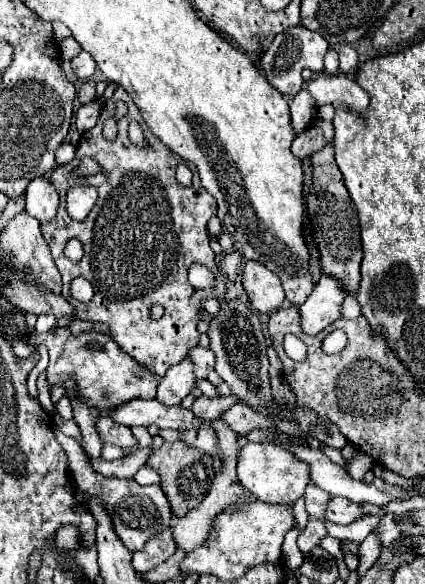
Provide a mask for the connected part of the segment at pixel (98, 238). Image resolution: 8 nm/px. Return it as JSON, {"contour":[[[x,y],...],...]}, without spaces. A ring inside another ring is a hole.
{"contour":[[[118,86],[114,96],[104,104],[98,124],[92,130],[82,134],[78,150],[76,150],[76,158],[70,164],[56,168],[50,174],[50,182],[56,188],[56,192],[60,194],[60,208],[58,208],[58,214],[54,216],[54,220],[50,220],[48,224],[42,224],[42,236],[48,242],[54,262],[62,274],[62,282],[64,282],[62,294],[70,294],[70,280],[76,276],[84,276],[94,286],[94,298],[88,304],[82,304],[82,302],[76,302],[70,298],[70,304],[76,306],[76,316],[82,320],[94,320],[94,322],[108,324],[111,338],[134,360],[144,364],[146,368],[154,370],[154,374],[160,378],[166,374],[166,370],[170,366],[178,364],[188,354],[188,350],[198,346],[198,338],[200,338],[200,332],[198,332],[200,314],[198,312],[202,310],[202,300],[208,296],[218,298],[218,296],[226,294],[226,280],[216,264],[216,254],[210,248],[210,234],[206,230],[206,222],[216,214],[216,200],[212,198],[212,194],[208,194],[204,190],[198,176],[194,176],[190,186],[182,186],[176,180],[176,166],[180,162],[184,162],[184,158],[180,158],[178,154],[172,154],[172,150],[168,150],[168,146],[164,146],[148,130],[140,110],[132,102],[130,94]],[[116,100],[124,100],[128,104],[128,116],[118,120],[116,140],[106,140],[102,134],[102,128],[104,128],[104,122],[114,116]],[[130,118],[136,118],[140,122],[140,126],[152,146],[150,150],[136,148],[128,140]],[[86,156],[94,158],[98,162],[98,166],[102,168],[102,172],[92,174],[92,176],[76,176],[74,168],[78,168]],[[72,186],[96,186],[98,188],[98,202],[92,208],[92,212],[88,214],[86,222],[74,222],[66,212],[66,190]],[[68,238],[78,238],[84,246],[84,258],[78,264],[70,262],[62,254],[62,248]],[[192,262],[208,266],[210,272],[216,276],[216,286],[210,292],[194,290],[188,284],[186,272]],[[154,304],[164,304],[164,316],[160,320],[152,320],[152,316],[150,316],[150,308]]]}

